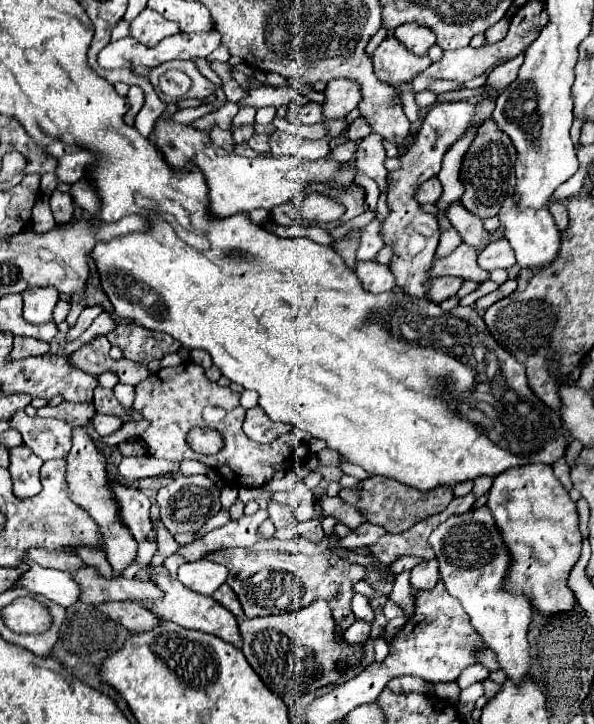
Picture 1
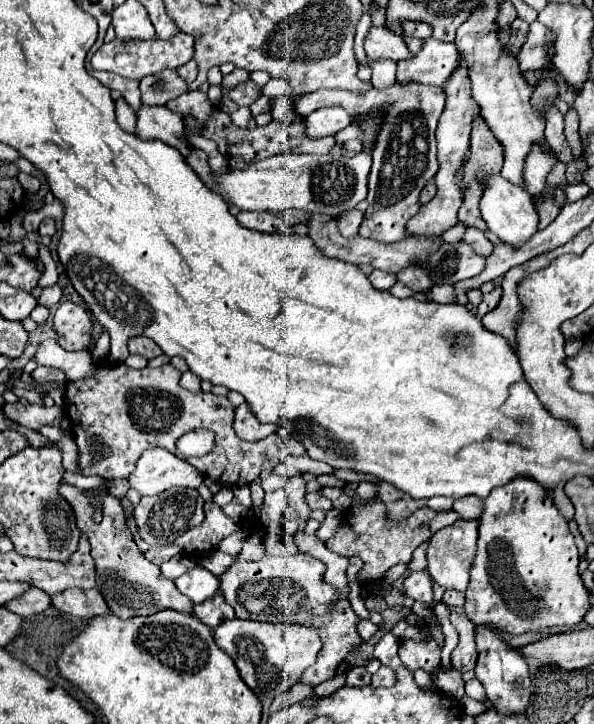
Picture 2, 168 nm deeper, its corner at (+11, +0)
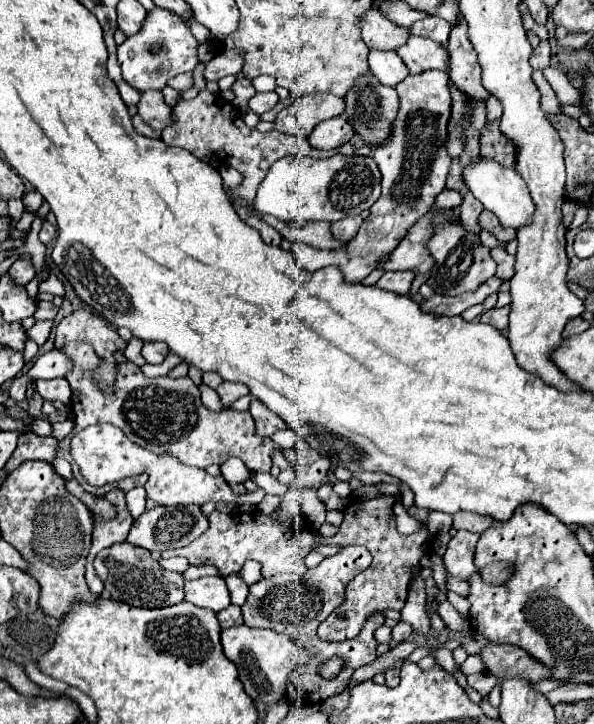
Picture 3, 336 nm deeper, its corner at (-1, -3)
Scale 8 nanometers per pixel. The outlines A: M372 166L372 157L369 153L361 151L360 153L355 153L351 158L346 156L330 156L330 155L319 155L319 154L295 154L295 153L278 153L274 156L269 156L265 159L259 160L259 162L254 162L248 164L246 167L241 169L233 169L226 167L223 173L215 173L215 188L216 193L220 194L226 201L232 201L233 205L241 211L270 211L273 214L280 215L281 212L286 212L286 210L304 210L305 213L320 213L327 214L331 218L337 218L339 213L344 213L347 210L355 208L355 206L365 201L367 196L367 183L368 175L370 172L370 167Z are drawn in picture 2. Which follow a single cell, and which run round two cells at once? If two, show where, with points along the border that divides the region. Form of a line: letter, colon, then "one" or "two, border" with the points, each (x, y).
A: one

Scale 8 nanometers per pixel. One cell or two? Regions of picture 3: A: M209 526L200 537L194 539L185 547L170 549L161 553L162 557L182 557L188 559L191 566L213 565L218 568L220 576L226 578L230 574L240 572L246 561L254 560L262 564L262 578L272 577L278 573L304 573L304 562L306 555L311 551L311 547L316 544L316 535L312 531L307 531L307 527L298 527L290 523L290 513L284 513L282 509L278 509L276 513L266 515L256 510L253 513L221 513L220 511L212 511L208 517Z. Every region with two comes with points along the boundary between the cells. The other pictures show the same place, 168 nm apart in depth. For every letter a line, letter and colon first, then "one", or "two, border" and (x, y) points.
A: one

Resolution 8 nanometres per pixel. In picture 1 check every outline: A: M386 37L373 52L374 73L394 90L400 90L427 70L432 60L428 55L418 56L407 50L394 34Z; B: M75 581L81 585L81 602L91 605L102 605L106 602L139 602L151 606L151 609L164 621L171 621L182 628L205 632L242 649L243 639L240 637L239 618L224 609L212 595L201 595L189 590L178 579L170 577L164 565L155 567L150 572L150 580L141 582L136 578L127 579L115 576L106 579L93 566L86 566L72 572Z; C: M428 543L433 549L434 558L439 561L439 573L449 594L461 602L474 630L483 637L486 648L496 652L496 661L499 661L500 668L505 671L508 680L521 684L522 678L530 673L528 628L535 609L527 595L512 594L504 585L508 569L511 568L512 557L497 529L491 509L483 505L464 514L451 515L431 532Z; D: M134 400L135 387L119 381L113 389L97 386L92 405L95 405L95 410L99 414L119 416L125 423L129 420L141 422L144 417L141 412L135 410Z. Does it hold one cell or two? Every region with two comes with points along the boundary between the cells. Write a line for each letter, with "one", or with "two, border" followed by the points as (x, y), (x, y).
A: one
B: two, border (150, 580), (163, 591), (163, 596), (153, 601), (150, 605)
C: one
D: two, border (113, 389), (114, 397), (121, 404), (130, 419)

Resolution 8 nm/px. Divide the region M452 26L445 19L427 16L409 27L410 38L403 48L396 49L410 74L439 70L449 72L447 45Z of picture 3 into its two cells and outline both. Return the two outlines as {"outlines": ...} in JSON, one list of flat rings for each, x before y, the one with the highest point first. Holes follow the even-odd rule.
{"outlines":[[[427,16,409,27,410,36,432,39,442,45,447,45,452,26,445,19]],[[410,36,407,44,395,52,412,75,428,70,449,72,450,55,447,47,432,39]]]}

